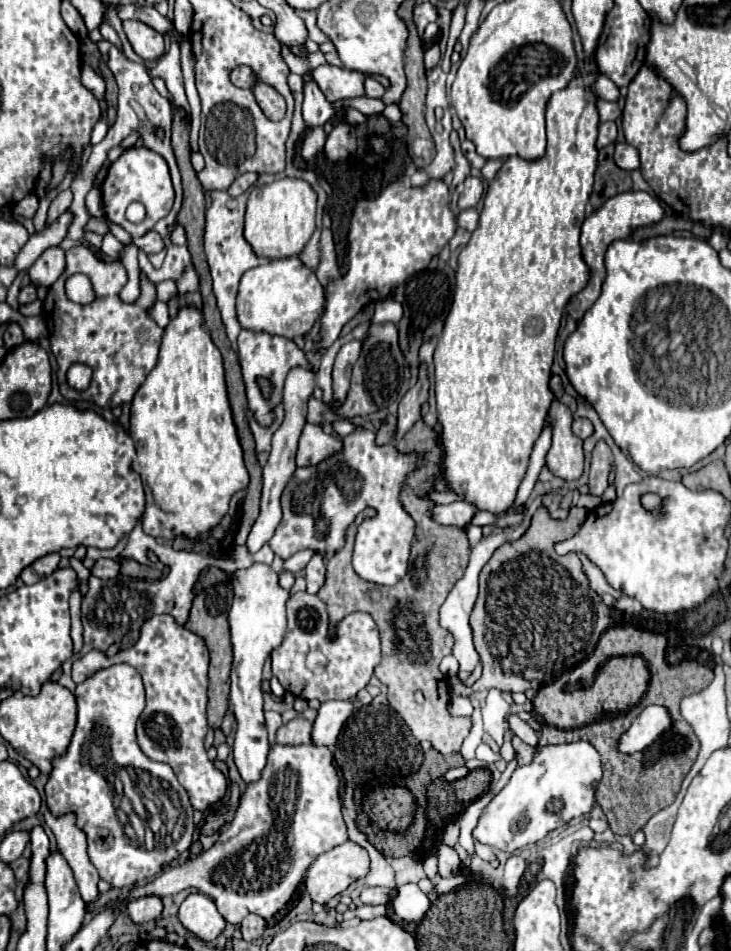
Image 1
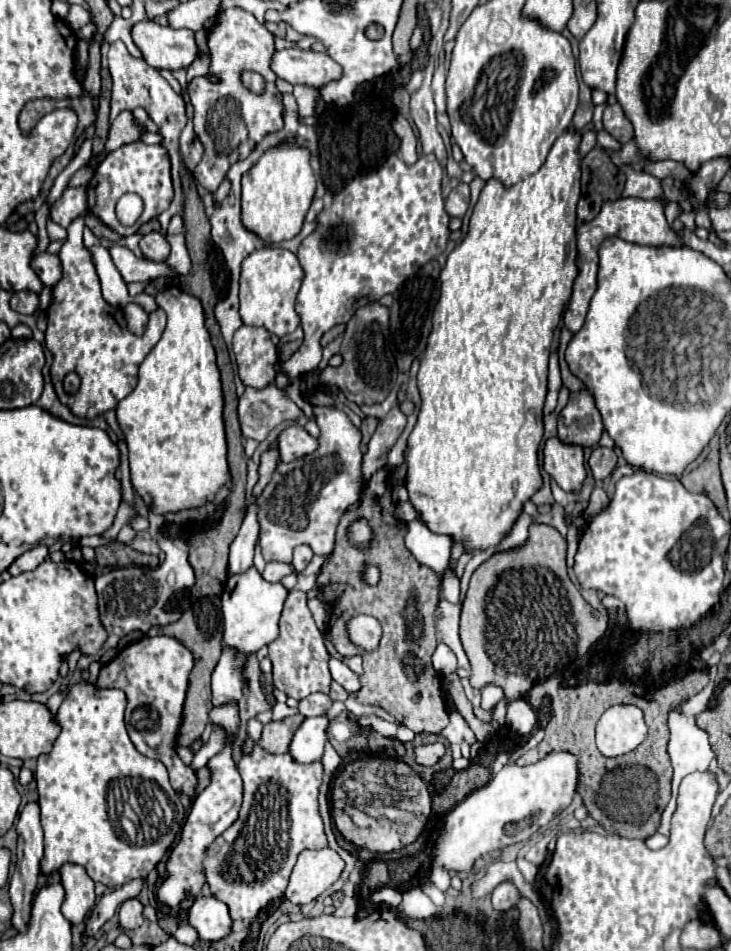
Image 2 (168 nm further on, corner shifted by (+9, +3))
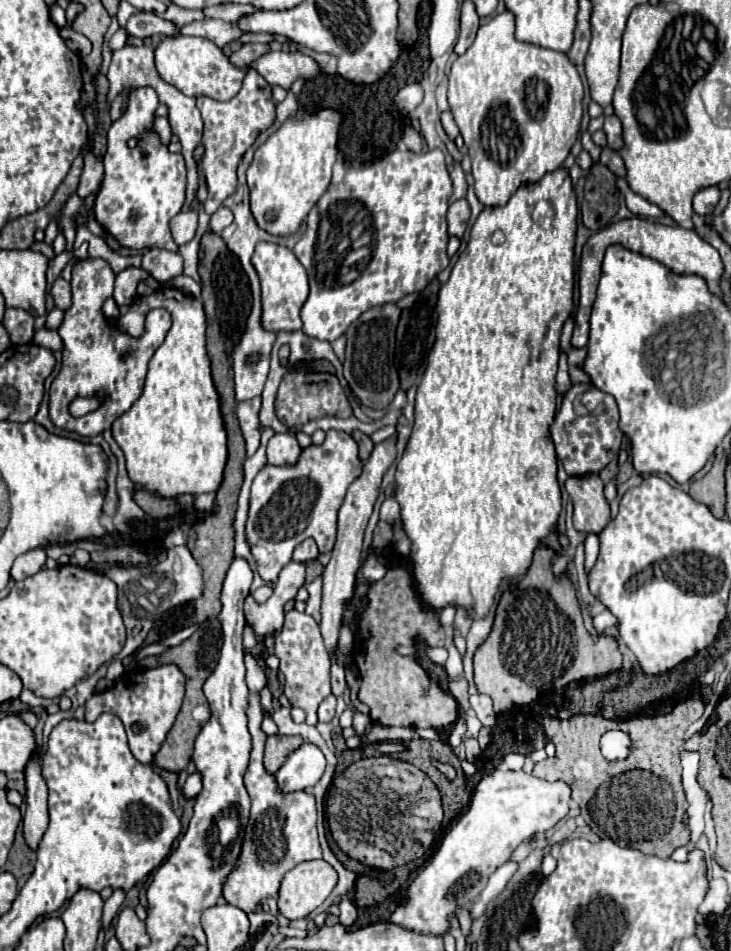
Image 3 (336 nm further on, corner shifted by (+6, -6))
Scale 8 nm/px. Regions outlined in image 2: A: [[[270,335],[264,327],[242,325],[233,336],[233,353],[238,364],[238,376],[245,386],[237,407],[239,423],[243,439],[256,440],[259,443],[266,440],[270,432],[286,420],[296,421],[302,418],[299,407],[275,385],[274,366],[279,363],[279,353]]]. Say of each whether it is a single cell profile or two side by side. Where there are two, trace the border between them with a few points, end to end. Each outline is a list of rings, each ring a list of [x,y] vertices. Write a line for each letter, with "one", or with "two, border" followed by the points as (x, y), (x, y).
A: two, border (274, 384), (270, 383), (261, 389), (245, 387)

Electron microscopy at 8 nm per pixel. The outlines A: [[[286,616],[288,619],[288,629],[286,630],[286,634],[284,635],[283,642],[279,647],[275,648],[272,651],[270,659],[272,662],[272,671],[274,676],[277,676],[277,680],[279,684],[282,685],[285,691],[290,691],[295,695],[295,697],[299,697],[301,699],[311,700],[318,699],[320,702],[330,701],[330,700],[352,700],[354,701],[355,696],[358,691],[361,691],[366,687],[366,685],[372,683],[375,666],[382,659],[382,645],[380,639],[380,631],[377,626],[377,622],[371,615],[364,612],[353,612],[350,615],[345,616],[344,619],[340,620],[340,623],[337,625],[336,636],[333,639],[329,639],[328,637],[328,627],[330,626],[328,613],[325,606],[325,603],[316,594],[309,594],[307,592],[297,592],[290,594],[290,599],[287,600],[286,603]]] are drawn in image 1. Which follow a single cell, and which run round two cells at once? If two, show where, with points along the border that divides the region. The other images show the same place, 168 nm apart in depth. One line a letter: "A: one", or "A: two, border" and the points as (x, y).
A: one

